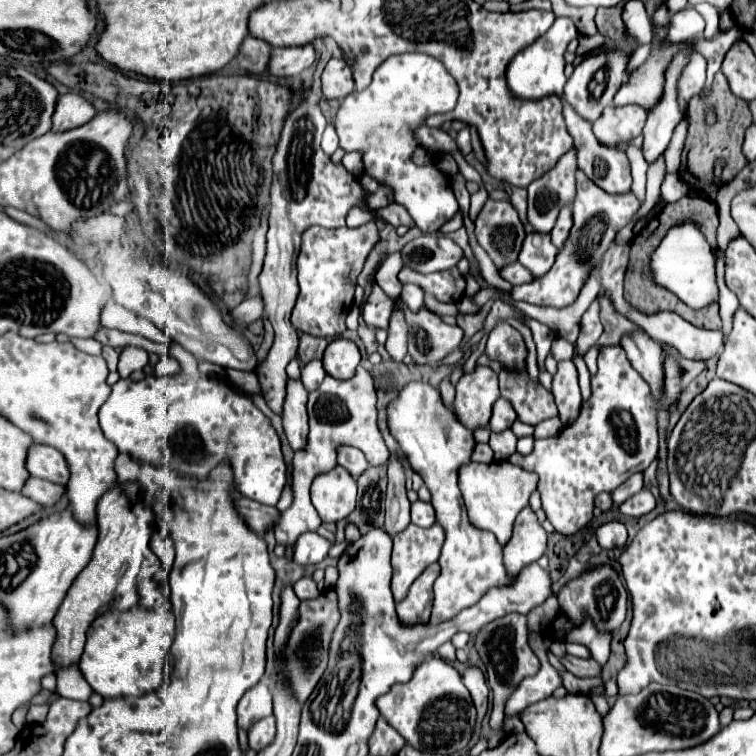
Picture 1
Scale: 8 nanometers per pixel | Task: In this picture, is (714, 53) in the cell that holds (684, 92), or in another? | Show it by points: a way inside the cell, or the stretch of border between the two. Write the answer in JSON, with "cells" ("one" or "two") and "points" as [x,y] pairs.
{"cells":"two","points":[[697,52],[700,52],[707,60],[706,84],[704,89],[698,94]]}

